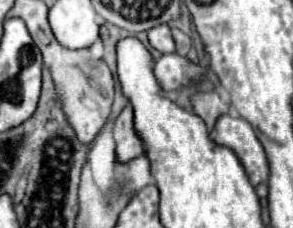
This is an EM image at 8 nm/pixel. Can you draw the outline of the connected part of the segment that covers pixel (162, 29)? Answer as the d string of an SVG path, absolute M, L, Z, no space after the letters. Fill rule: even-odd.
M167 24L163 26L155 26L149 30L149 44L159 50L161 54L169 54L175 52L175 40L171 36L171 28Z

